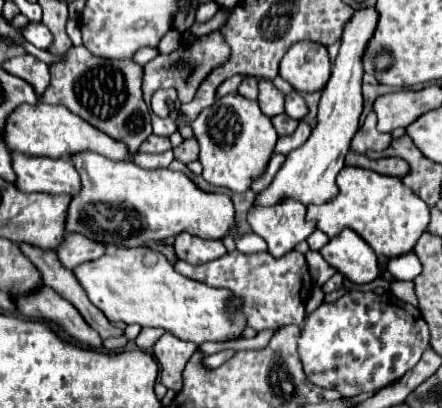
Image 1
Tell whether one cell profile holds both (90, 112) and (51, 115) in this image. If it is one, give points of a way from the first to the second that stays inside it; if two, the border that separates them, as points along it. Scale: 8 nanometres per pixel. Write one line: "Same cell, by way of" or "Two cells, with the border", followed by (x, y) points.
Two cells, with the border (40, 100), (47, 104), (66, 106), (73, 114), (83, 118), (85, 122), (89, 122), (91, 126), (107, 135)

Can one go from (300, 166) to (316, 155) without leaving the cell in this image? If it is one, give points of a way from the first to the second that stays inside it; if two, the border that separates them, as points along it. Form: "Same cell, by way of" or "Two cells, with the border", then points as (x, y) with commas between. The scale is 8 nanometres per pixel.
Same cell, by way of (305, 155)

